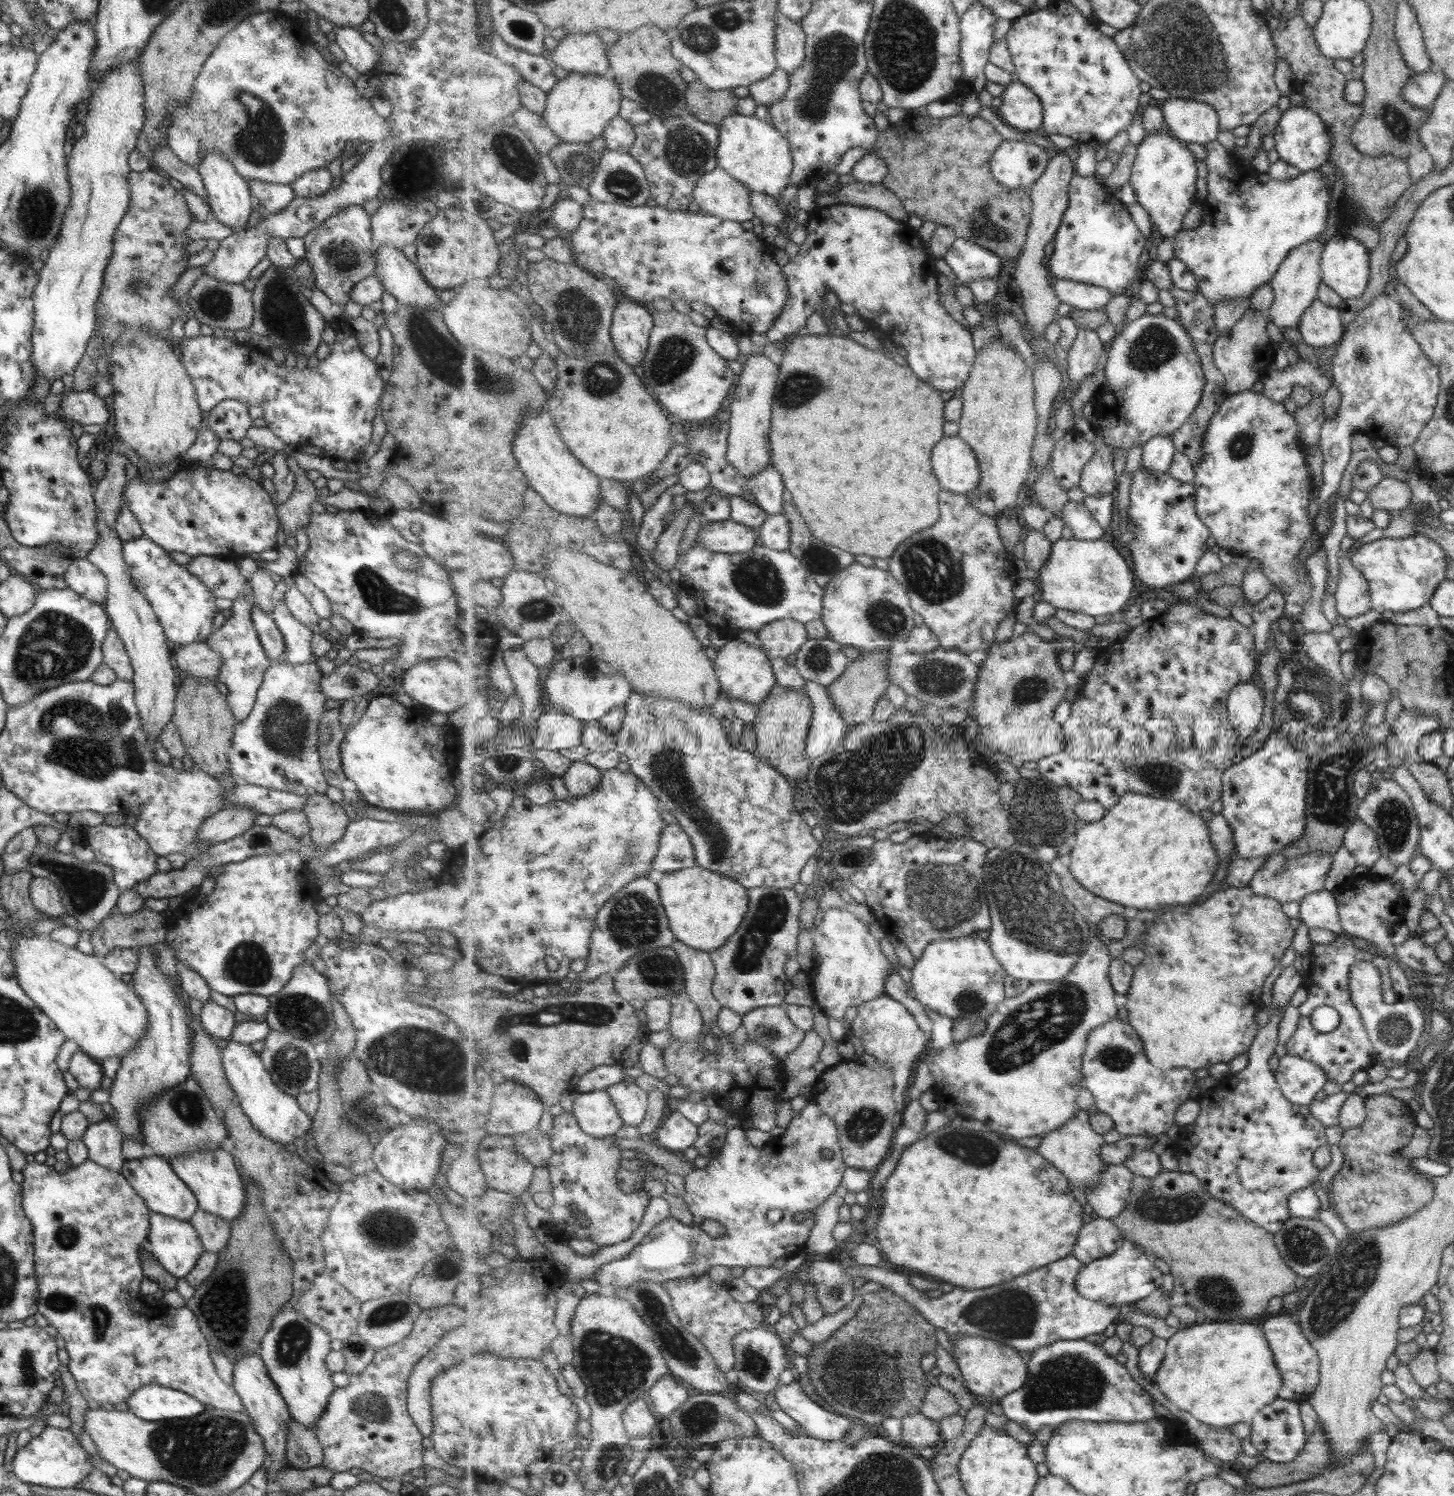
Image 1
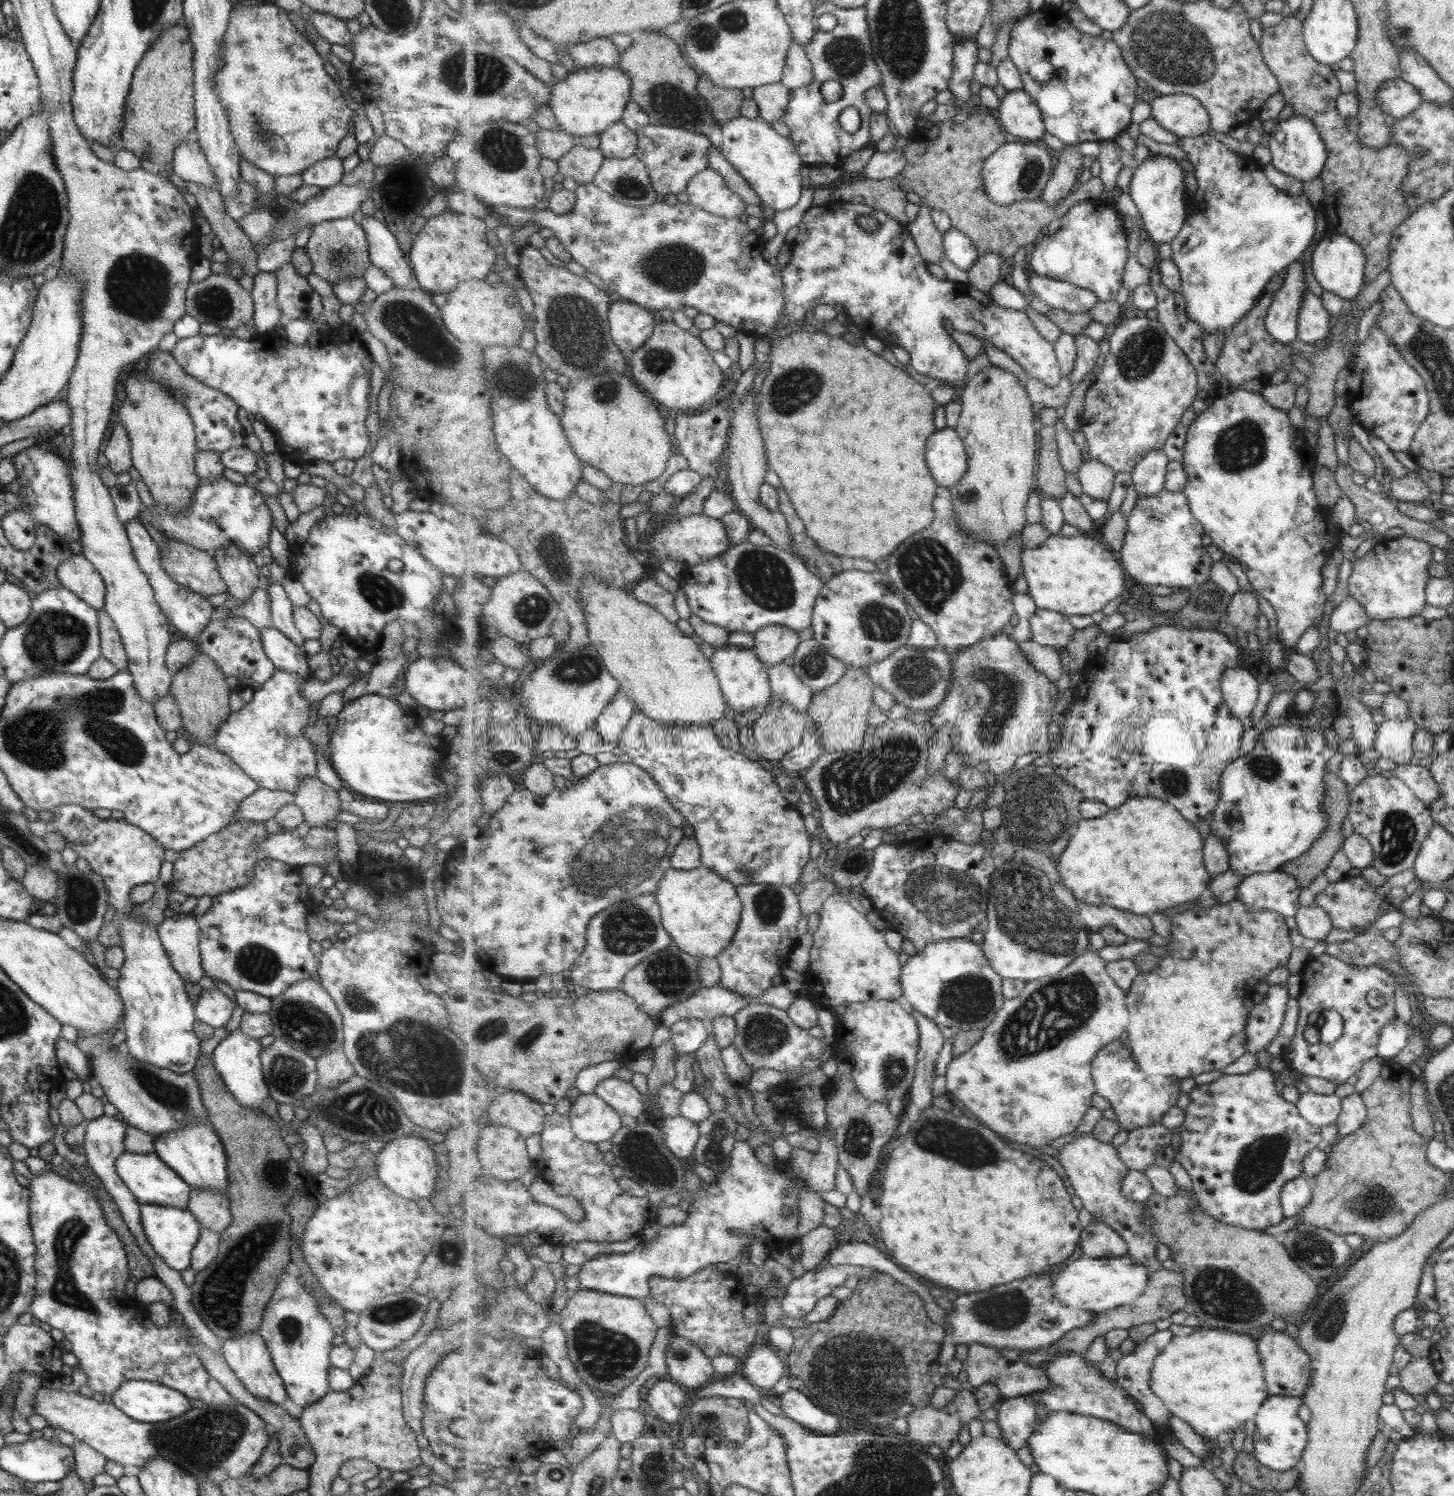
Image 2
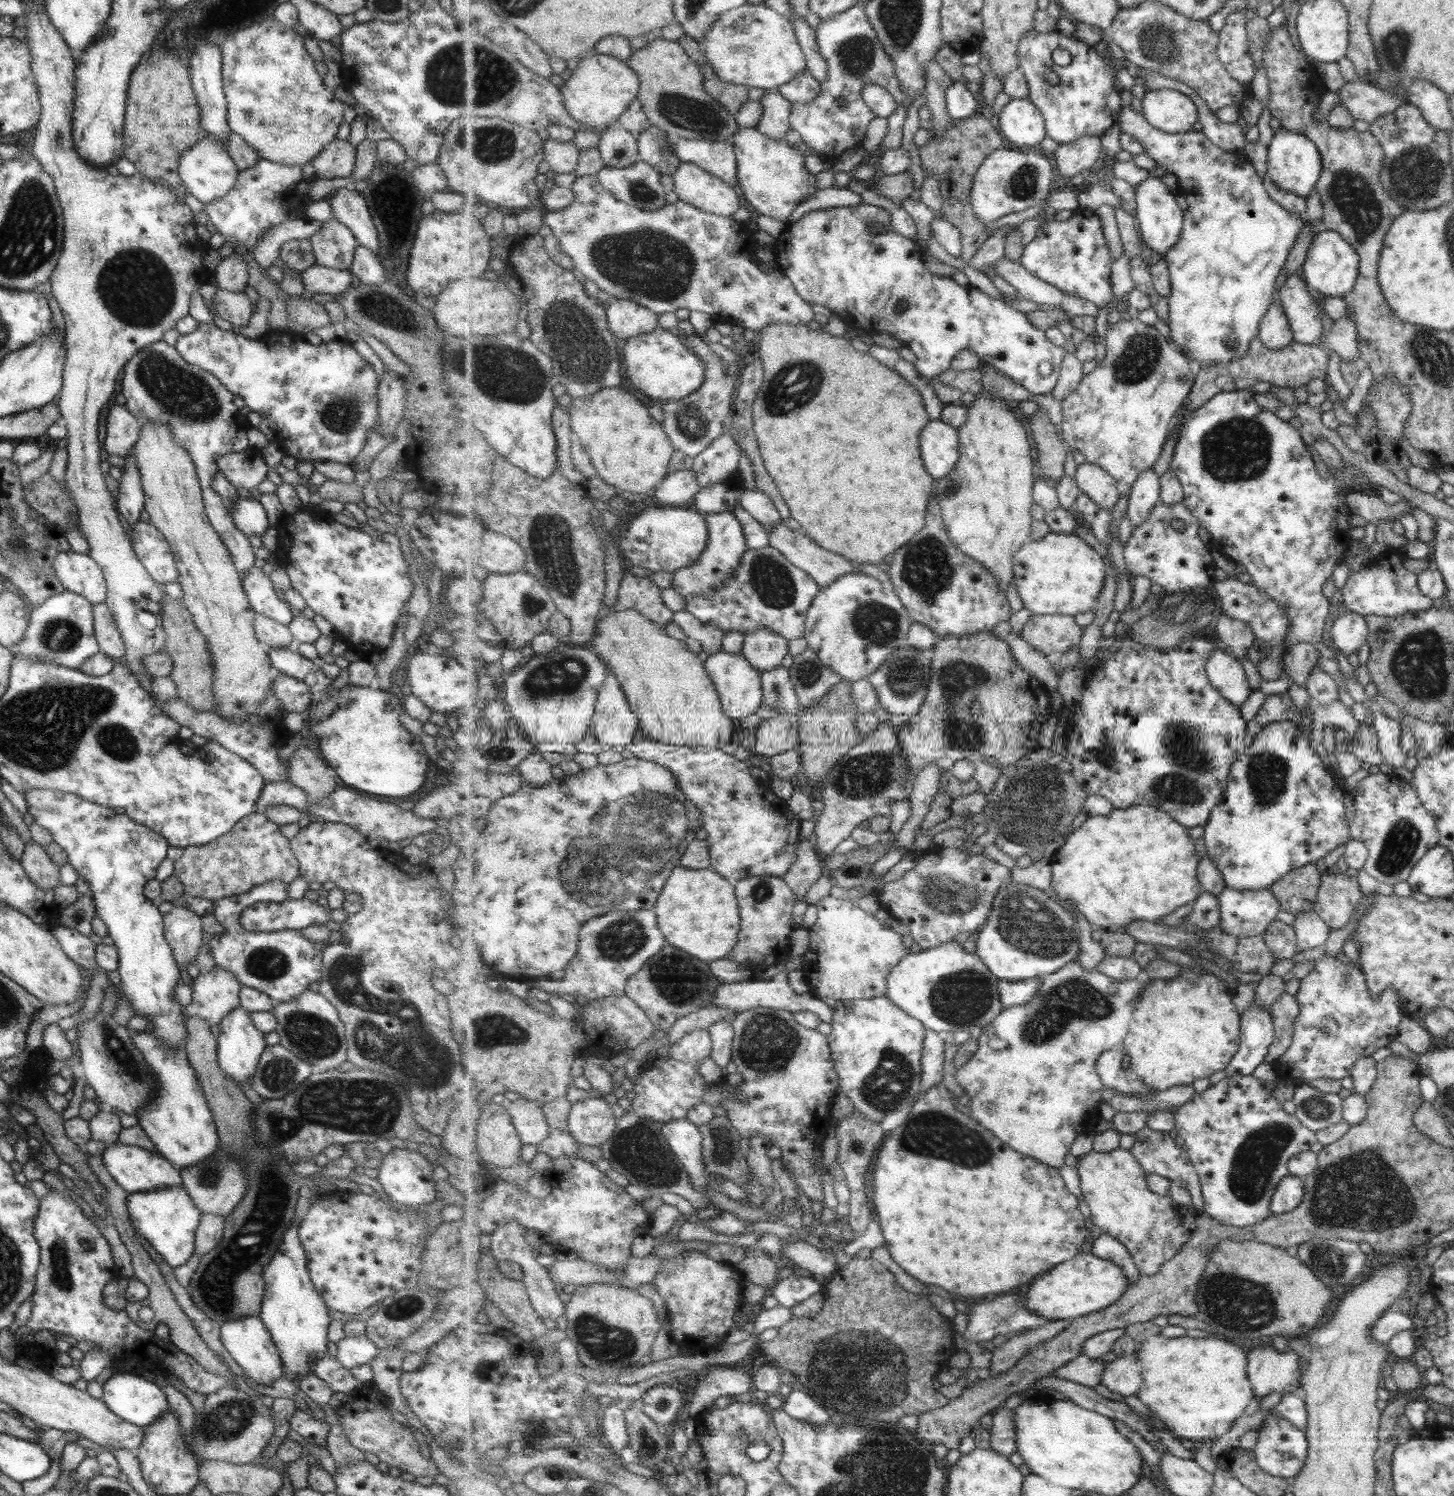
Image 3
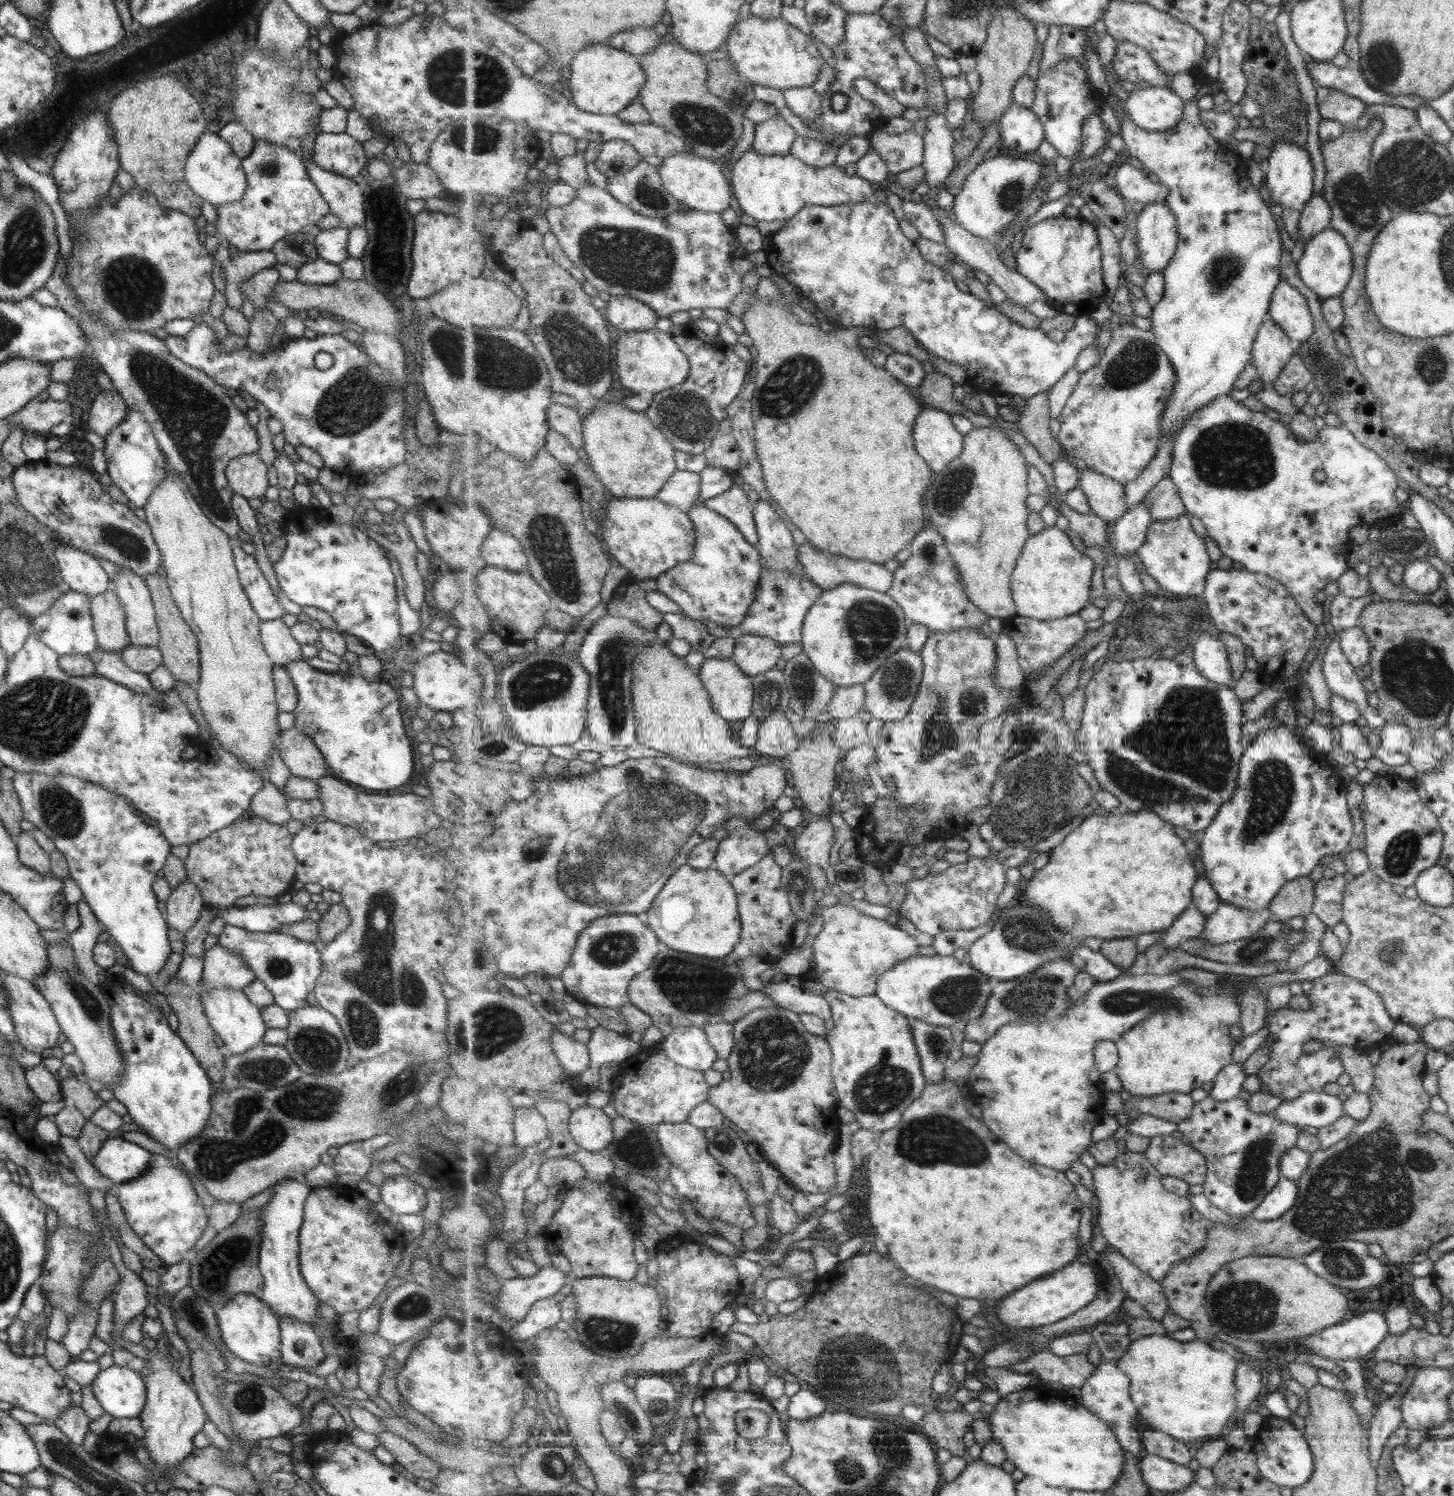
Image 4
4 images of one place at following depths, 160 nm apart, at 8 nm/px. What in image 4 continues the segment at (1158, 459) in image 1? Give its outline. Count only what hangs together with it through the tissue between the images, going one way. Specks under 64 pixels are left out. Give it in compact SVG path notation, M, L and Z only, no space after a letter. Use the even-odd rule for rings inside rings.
M1142 502L1114 521L1113 526L1108 528L1108 540L1115 545L1118 555L1136 554L1145 545L1153 521L1150 508Z

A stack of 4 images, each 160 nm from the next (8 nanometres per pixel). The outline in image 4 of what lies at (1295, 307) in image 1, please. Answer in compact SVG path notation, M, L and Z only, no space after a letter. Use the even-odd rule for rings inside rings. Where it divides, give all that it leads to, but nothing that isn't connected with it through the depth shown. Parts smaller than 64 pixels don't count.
M1270 318L1263 320L1258 327L1253 355L1251 361L1255 365L1260 382L1263 386L1270 386L1291 356L1286 332Z

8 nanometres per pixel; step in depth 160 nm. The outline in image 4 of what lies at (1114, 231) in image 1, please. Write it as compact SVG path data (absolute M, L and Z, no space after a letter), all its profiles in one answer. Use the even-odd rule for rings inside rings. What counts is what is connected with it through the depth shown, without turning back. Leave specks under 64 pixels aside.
M1049 217L1024 230L1022 246L1017 254L1017 270L1031 279L1047 296L1049 306L1059 313L1087 315L1093 312L1099 302L1106 299L1106 284L1102 265L1102 248L1098 229L1094 222L1076 217Z

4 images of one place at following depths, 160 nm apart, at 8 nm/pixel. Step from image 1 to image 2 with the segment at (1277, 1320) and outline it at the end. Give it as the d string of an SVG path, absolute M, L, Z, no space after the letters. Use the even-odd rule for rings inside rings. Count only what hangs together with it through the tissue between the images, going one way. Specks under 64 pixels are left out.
M1265 1328L1263 1336L1259 1334L1261 1331L1257 1333L1257 1349L1261 1357L1269 1396L1289 1396L1301 1399L1311 1379L1312 1369L1309 1355L1284 1331Z

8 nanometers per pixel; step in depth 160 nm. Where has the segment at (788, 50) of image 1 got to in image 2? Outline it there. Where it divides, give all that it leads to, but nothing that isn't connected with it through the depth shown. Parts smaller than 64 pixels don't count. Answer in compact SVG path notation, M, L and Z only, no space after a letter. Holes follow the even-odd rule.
M797 39L792 41L789 57L787 57L787 67L783 74L783 85L791 91L809 86L813 81L813 66L807 57L806 48L799 45Z

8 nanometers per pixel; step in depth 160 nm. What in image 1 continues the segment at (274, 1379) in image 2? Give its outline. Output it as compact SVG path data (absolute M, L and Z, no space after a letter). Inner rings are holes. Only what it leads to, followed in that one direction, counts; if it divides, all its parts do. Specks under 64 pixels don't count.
M258 1350L242 1354L238 1361L232 1365L232 1387L240 1398L241 1404L246 1410L245 1414L251 1417L255 1432L262 1438L266 1452L265 1464L263 1468L267 1471L267 1480L280 1473L288 1466L284 1458L284 1444L286 1435L286 1422L290 1418L290 1412L285 1401L280 1397L279 1391L268 1377L263 1361L258 1355Z

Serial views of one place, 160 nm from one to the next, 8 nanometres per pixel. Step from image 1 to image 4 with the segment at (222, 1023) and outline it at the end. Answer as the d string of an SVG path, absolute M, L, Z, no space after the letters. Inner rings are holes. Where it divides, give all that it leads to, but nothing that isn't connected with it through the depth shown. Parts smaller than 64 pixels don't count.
M213 945L209 950L206 950L202 957L202 978L204 984L201 989L214 989L215 987L229 987L232 989L245 988L251 981L255 980L255 973L244 964L243 959L236 955L235 951L226 949L224 946Z

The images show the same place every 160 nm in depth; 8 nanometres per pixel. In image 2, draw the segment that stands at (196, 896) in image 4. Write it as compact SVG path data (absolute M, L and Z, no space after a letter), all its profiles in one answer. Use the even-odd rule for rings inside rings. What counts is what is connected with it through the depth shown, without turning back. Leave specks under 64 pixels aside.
M173 913L170 917L164 918L157 926L160 943L164 946L170 965L179 973L183 982L198 982L204 976L200 963L198 949L199 927L194 915L188 913Z

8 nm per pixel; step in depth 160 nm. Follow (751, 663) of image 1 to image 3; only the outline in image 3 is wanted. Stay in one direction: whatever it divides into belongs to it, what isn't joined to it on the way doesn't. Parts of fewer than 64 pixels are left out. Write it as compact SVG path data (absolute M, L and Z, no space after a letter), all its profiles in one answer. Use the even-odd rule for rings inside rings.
M721 651L708 655L706 668L718 689L723 710L732 719L738 720L744 716L749 716L749 714L761 714L760 706L764 701L763 674L749 663L742 652L731 654L727 651Z

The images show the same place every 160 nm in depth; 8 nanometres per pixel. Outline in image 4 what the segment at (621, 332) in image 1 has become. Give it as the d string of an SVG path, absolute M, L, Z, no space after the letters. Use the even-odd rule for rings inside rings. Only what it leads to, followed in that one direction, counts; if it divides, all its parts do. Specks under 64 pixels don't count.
M612 295L607 302L605 312L617 332L648 331L657 326L660 316L638 298Z

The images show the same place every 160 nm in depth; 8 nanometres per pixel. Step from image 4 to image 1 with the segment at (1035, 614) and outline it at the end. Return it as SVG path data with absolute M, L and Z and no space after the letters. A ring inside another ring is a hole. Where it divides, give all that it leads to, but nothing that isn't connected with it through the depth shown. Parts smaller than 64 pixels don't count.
M1106 538L1099 540L1059 540L1052 544L1051 558L1040 573L1040 600L1050 603L1055 609L1083 612L1089 616L1105 616L1112 614L1115 618L1127 610L1127 601L1135 588L1135 572L1129 568L1125 558L1119 554L1117 546L1113 546Z

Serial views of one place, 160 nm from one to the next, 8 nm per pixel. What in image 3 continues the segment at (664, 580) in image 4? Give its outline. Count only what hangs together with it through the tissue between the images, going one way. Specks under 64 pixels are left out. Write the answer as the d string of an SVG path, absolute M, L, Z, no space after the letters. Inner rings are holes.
M732 511L709 513L706 521L710 524L710 545L702 558L689 568L675 571L672 580L672 588L683 600L697 597L701 593L713 593L715 589L721 589L726 585L729 575L733 575L739 569L739 563L743 555L747 553L748 546L743 524Z

